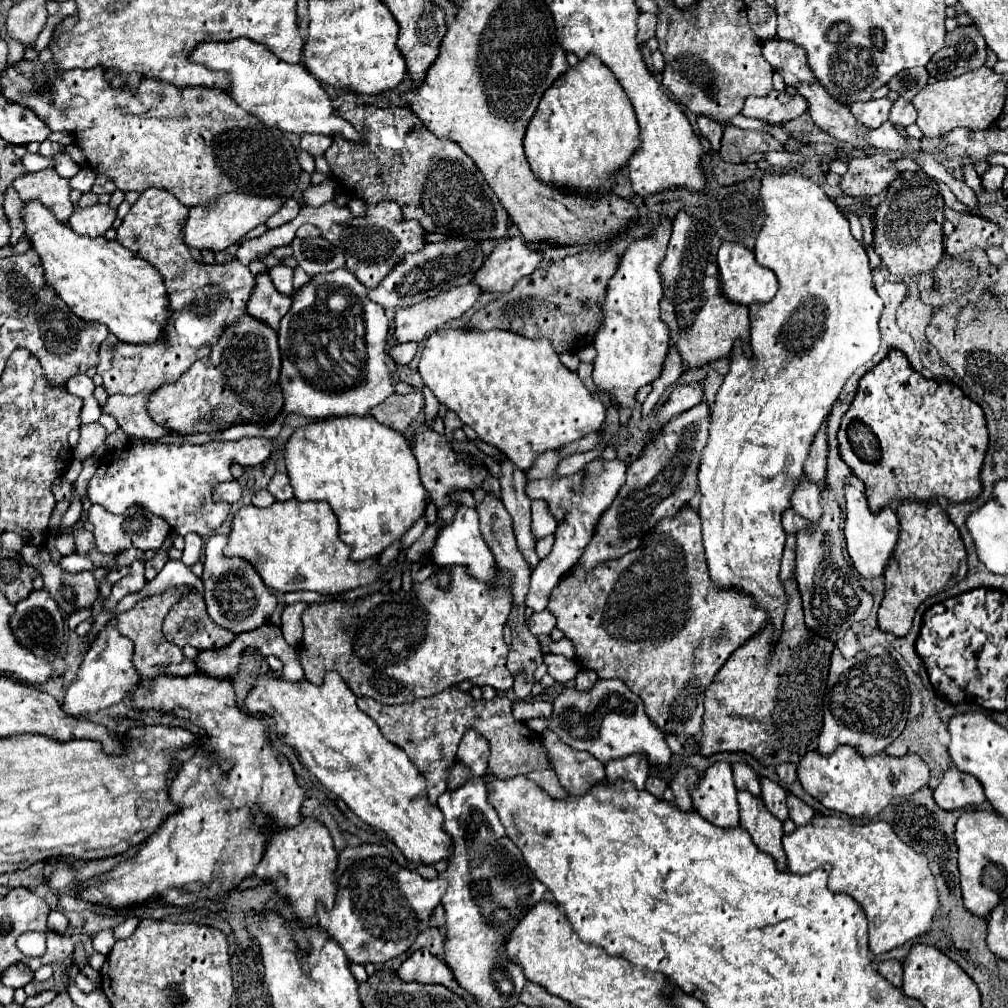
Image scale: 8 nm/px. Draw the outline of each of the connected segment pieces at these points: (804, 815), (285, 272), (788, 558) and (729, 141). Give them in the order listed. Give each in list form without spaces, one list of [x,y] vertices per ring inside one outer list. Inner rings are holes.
[[[787,794],[787,808],[789,808],[789,818],[795,822],[795,826],[803,826],[813,818],[813,808],[807,806],[803,800],[799,800],[793,794]]]
[[[275,266],[269,268],[269,276],[277,288],[277,292],[289,296],[293,292],[293,270],[287,266]]]
[[[795,534],[787,536],[787,542],[785,542],[785,552],[781,560],[781,580],[785,582],[787,578],[791,578],[793,570],[795,570]]]
[[[727,126],[723,132],[719,156],[725,162],[739,164],[755,152],[769,152],[769,150],[783,150],[783,144],[759,130],[741,130],[735,126]]]

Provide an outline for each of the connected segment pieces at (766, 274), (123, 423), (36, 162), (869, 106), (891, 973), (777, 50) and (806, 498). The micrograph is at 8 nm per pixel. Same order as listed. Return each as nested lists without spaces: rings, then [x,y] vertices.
[[[723,242],[717,252],[717,266],[721,272],[723,292],[729,300],[737,304],[753,304],[753,302],[769,302],[777,292],[777,278],[769,268],[763,268],[753,258],[753,252],[737,242]]]
[[[113,394],[109,396],[105,404],[105,412],[115,416],[119,426],[129,434],[129,436],[139,436],[139,438],[161,438],[169,434],[169,430],[161,424],[155,424],[153,418],[147,414],[145,398],[149,394],[135,394],[135,396],[121,396]]]
[[[25,154],[25,156],[21,158],[21,162],[23,162],[23,166],[25,166],[27,170],[41,170],[41,168],[51,168],[51,166],[53,166],[51,160],[47,160],[47,158],[39,156],[39,154]]]
[[[881,98],[881,100],[871,100],[871,102],[855,102],[851,106],[851,114],[865,124],[867,128],[879,128],[883,122],[889,120],[889,110],[891,110],[891,100]]]
[[[881,960],[877,964],[877,972],[889,980],[895,988],[901,988],[901,974],[903,974],[903,964],[899,960]]]
[[[779,36],[763,40],[761,54],[771,64],[773,72],[781,74],[785,80],[785,86],[795,88],[799,84],[815,84],[817,78],[807,62],[807,52],[787,40],[781,40]]]
[[[801,476],[795,484],[795,490],[791,494],[791,508],[801,514],[803,518],[817,522],[821,518],[821,508],[819,508],[819,492],[821,488],[809,478]]]

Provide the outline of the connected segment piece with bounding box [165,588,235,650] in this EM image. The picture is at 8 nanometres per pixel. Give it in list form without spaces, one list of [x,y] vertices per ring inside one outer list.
[[[193,588],[183,594],[179,604],[171,606],[169,632],[165,634],[165,638],[179,648],[189,644],[199,650],[207,650],[227,646],[229,642],[233,642],[235,634],[225,628],[219,628],[205,614],[203,596]]]

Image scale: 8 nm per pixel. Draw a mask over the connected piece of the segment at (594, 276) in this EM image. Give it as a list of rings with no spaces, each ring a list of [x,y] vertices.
[[[587,250],[541,266],[529,278],[517,282],[511,292],[475,312],[467,326],[477,330],[511,330],[525,338],[547,338],[557,354],[579,352],[593,344],[601,328],[601,304],[605,304],[607,286],[617,268],[619,256],[613,250]]]

